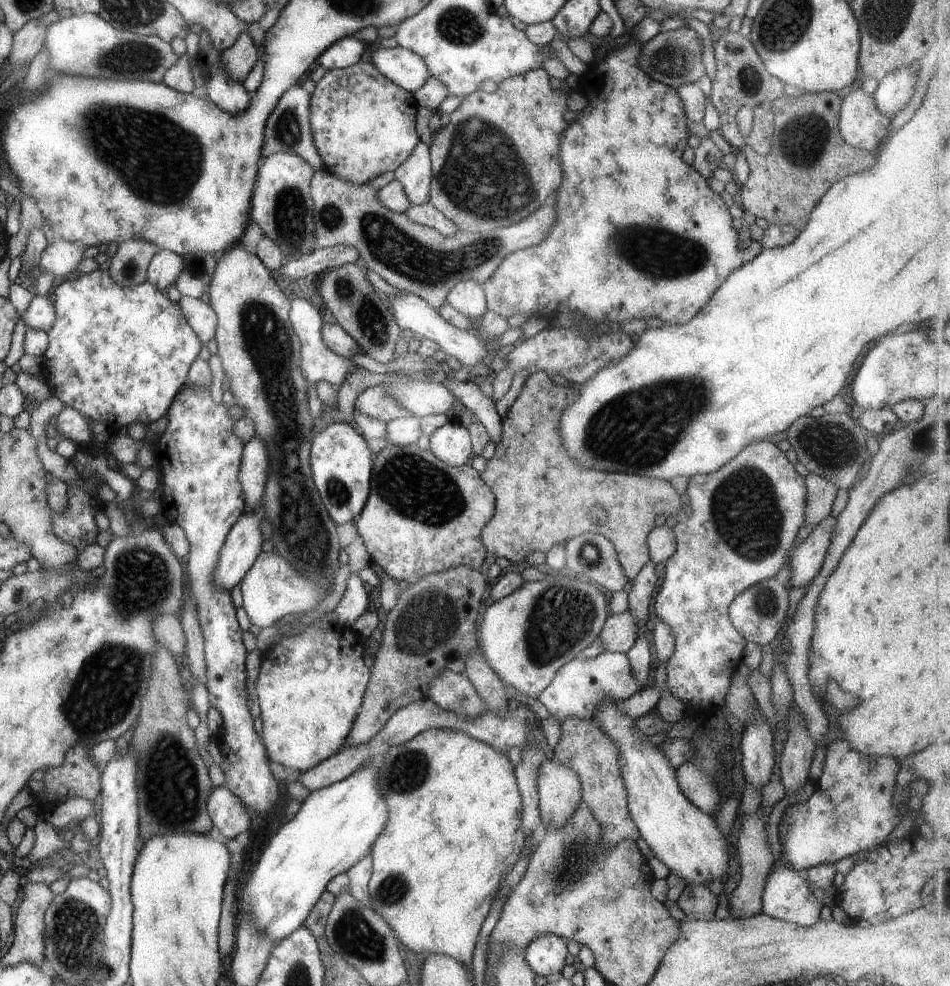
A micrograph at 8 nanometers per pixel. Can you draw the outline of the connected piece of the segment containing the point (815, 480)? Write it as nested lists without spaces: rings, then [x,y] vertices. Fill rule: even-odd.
[[[814,473],[805,476],[805,483],[807,486],[805,523],[818,524],[831,514],[838,488],[823,476]]]

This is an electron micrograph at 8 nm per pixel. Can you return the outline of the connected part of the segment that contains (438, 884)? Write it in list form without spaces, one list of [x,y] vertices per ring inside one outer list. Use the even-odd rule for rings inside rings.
[[[430,729],[422,731],[401,745],[394,745],[378,759],[379,787],[383,798],[388,802],[388,824],[376,837],[371,848],[373,871],[368,883],[371,896],[371,906],[382,915],[392,927],[396,936],[409,950],[423,954],[442,953],[453,956],[468,969],[472,967],[472,952],[478,932],[486,920],[490,905],[501,888],[501,882],[518,860],[525,844],[525,834],[522,830],[523,802],[515,775],[515,759],[498,752],[487,742],[482,742],[467,732],[454,729]]]

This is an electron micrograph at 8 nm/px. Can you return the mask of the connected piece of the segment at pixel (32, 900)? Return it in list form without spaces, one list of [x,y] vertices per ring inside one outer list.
[[[29,883],[22,887],[21,898],[16,905],[14,944],[1,959],[2,966],[15,967],[29,962],[44,968],[45,910],[54,897],[46,884]]]

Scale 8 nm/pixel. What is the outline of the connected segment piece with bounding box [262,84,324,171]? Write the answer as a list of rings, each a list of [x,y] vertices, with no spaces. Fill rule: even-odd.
[[[301,85],[290,87],[276,103],[264,125],[264,144],[262,159],[272,153],[283,152],[303,158],[315,171],[323,168],[324,163],[315,145],[309,123],[311,94],[301,88]]]

